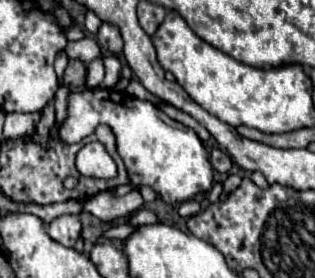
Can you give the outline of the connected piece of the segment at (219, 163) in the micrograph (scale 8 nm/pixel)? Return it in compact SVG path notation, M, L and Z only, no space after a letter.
M212 148L210 150L210 164L212 168L216 168L218 172L228 172L232 168L232 160L226 152L222 152L220 148Z

